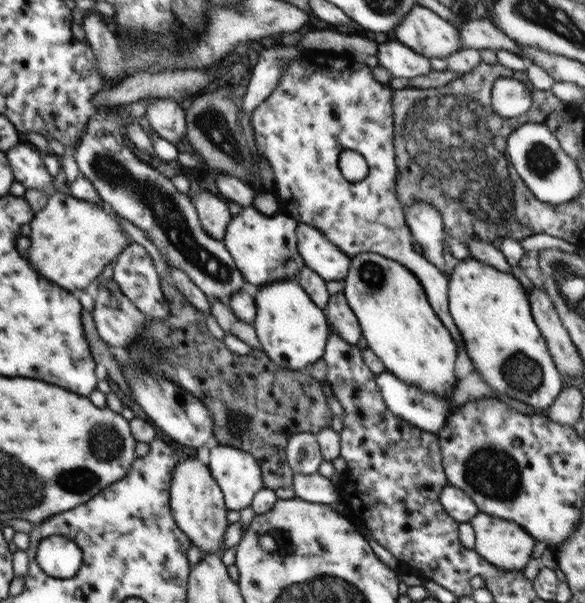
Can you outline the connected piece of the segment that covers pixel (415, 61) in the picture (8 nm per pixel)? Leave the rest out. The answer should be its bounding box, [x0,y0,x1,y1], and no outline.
[377,39,433,79]

